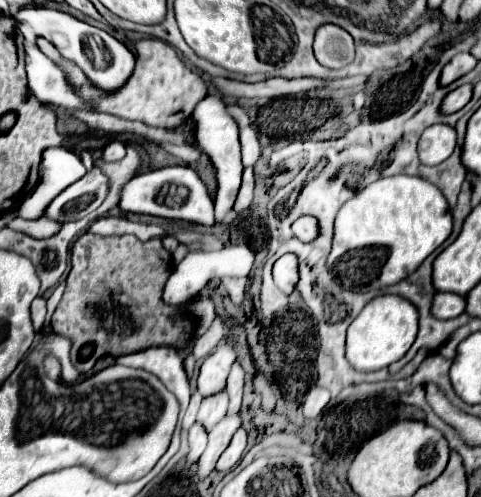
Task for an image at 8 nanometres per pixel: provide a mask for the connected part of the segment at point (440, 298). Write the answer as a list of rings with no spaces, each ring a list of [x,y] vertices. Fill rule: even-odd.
[[[437,292],[431,304],[431,314],[437,320],[449,320],[465,310],[465,298],[451,292]]]

